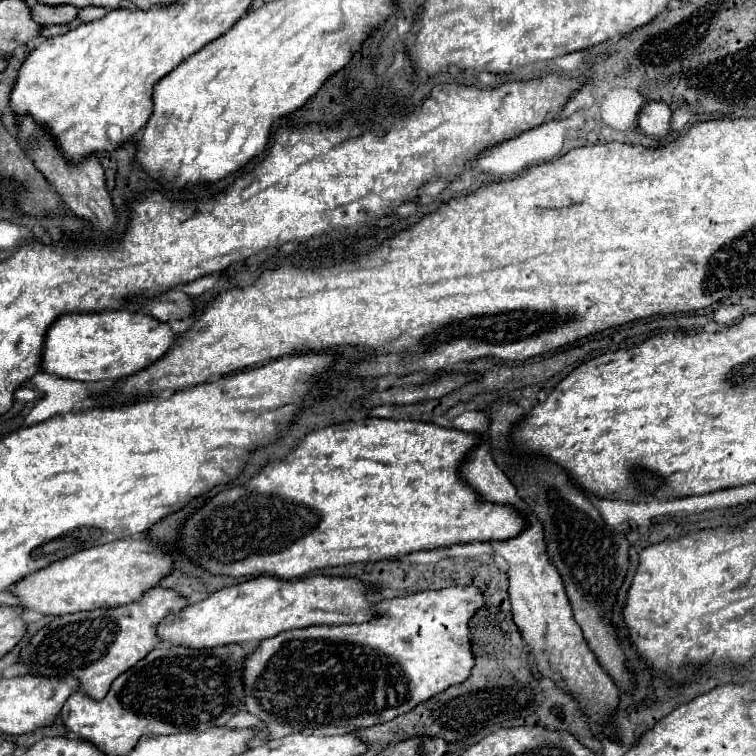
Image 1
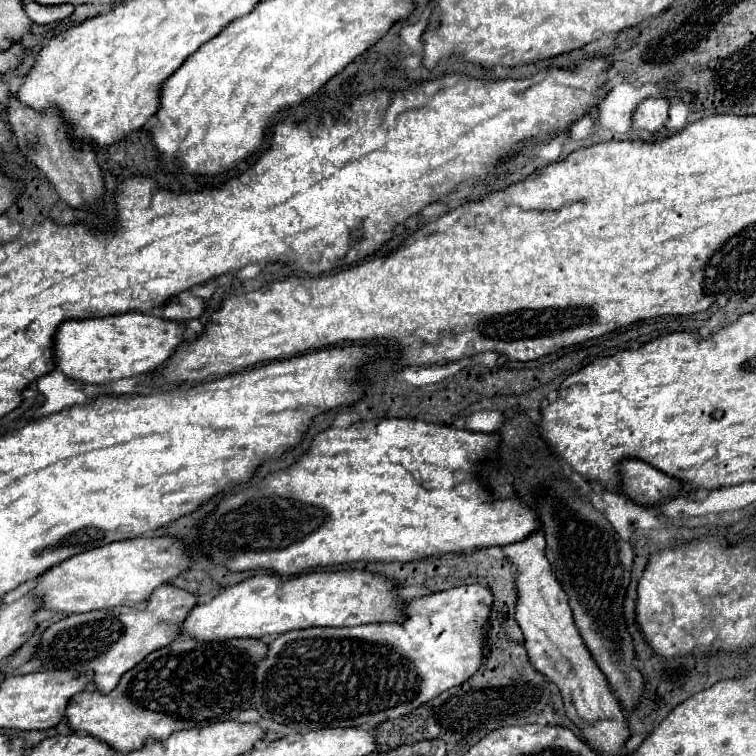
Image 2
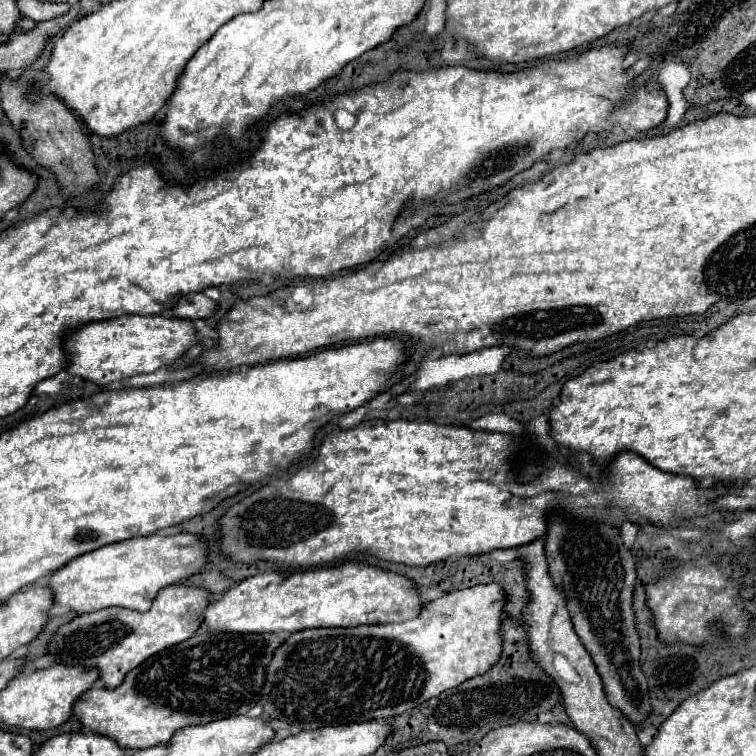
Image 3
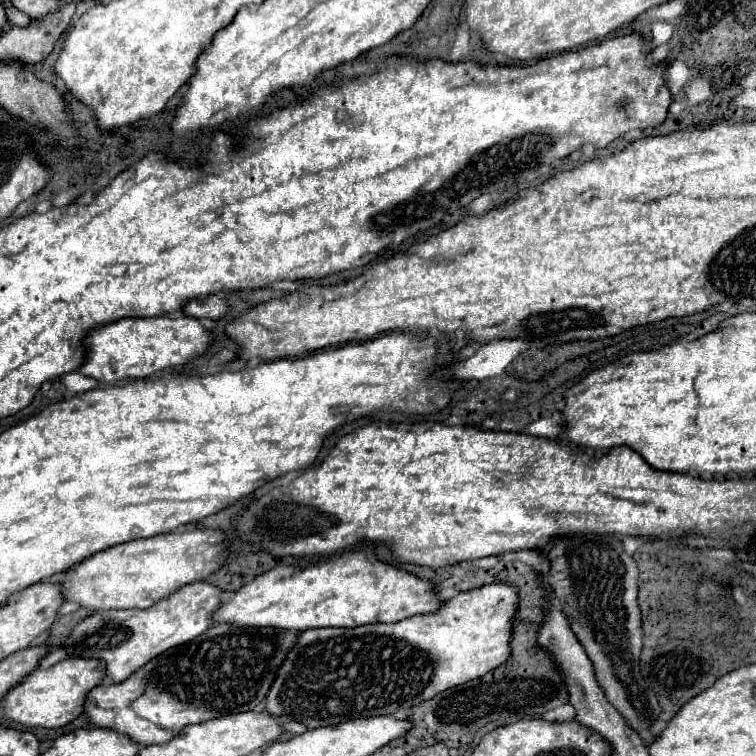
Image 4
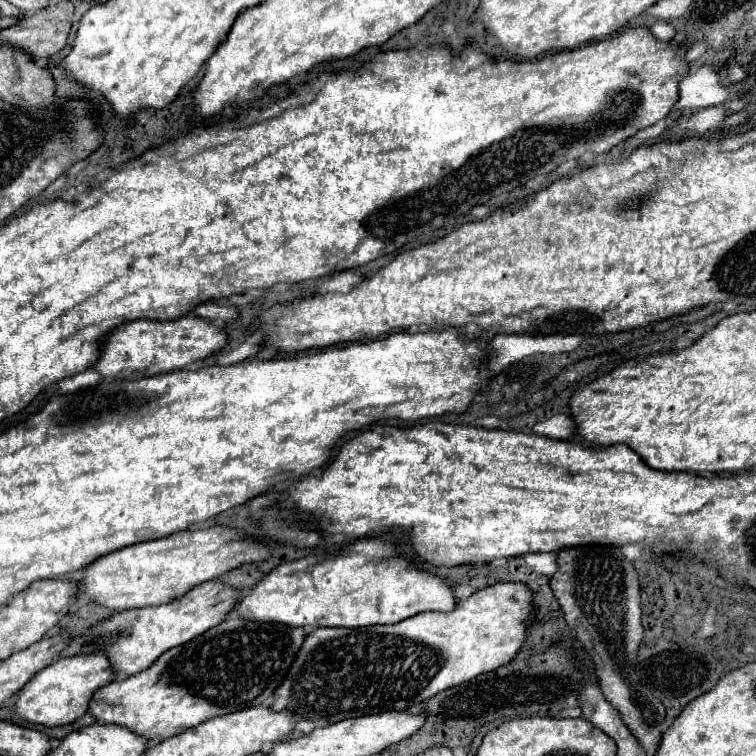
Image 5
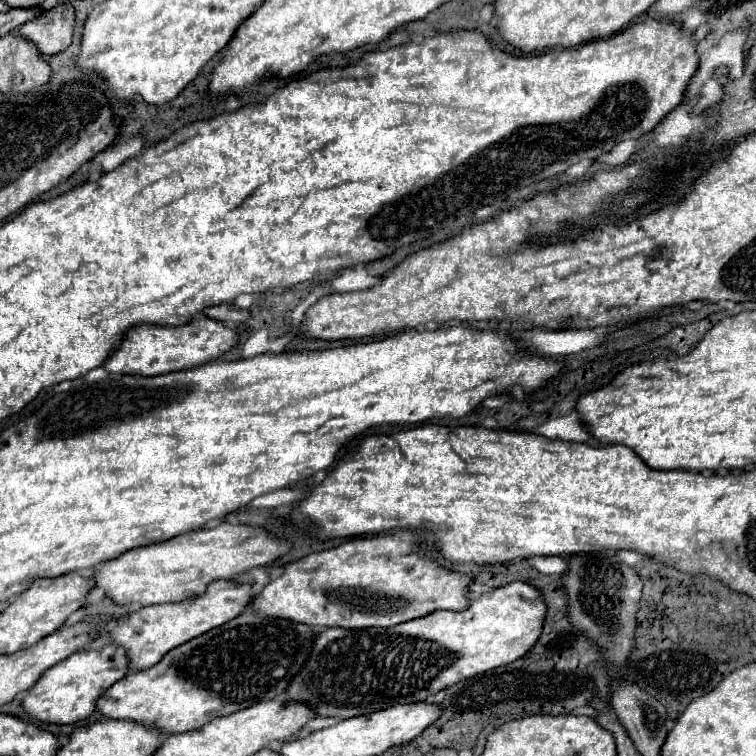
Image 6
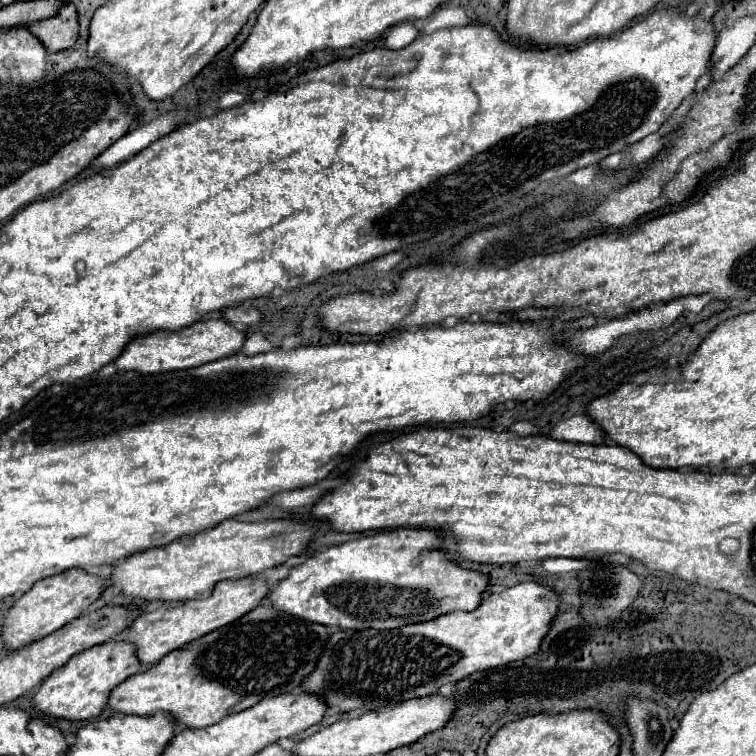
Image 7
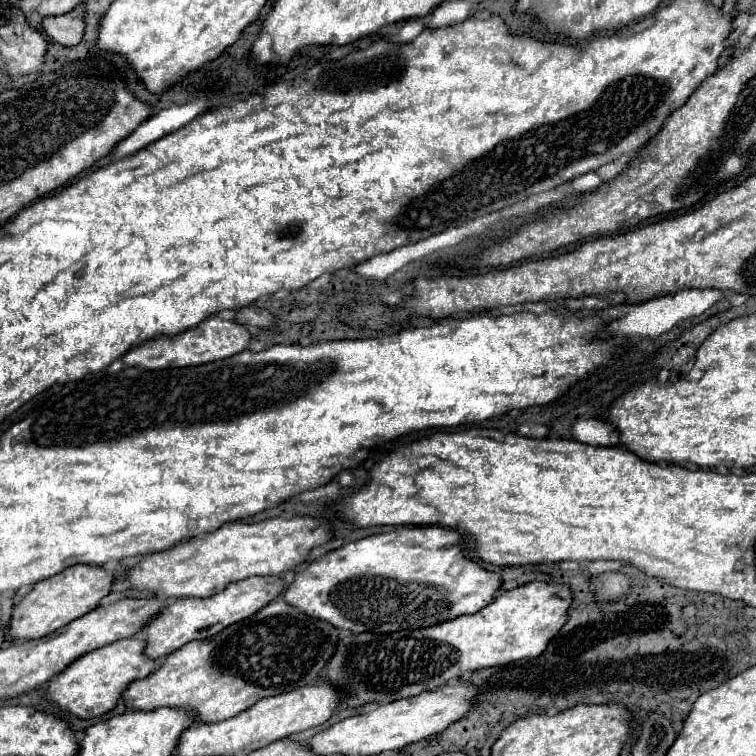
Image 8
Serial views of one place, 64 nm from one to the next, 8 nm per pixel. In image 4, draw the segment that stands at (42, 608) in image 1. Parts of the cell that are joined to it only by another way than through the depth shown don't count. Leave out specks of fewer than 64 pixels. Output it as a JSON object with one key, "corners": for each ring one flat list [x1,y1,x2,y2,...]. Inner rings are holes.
{"corners":[[184,530,180,534,160,534,152,538,130,540,100,550,64,572,62,596,90,610,140,608,156,604,172,590,206,578,224,562,224,536,220,530]]}

